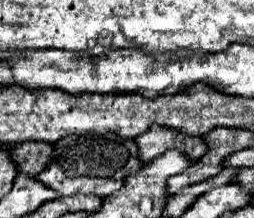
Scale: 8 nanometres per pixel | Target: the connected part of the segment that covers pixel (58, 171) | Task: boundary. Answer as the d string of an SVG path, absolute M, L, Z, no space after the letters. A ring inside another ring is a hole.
M115 133L81 137L69 135L53 143L51 161L45 171L41 171L41 175L35 175L35 179L57 191L61 197L83 193L103 199L119 191L123 187L123 181L129 175L137 173L137 169L141 169L141 161L137 159L137 145L133 139L123 139Z

